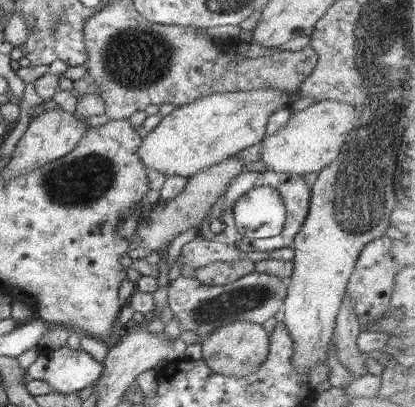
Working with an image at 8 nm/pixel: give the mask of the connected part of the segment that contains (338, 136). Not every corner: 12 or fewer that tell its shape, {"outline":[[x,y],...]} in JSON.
{"outline":[[352,102],[292,110],[260,142],[269,171],[320,172],[355,123]]}

